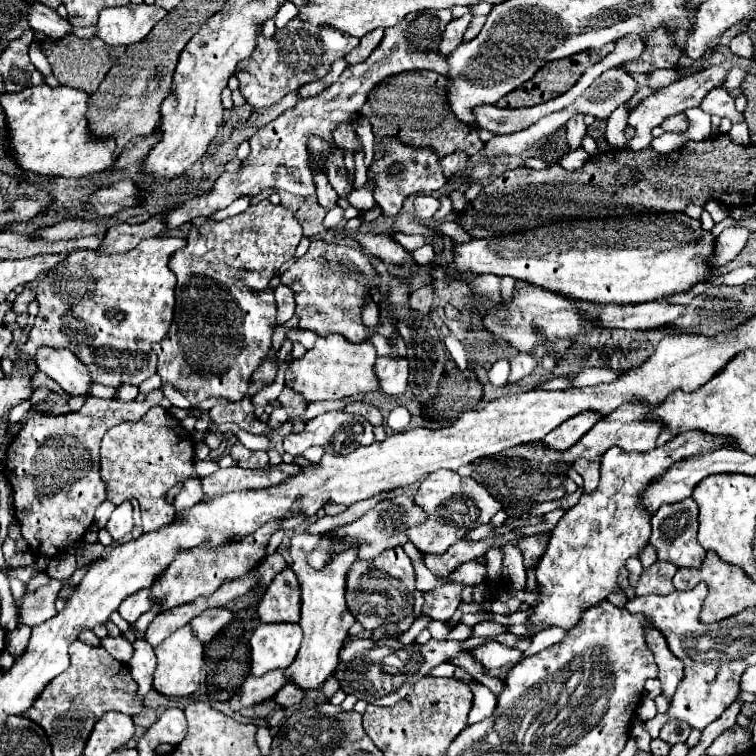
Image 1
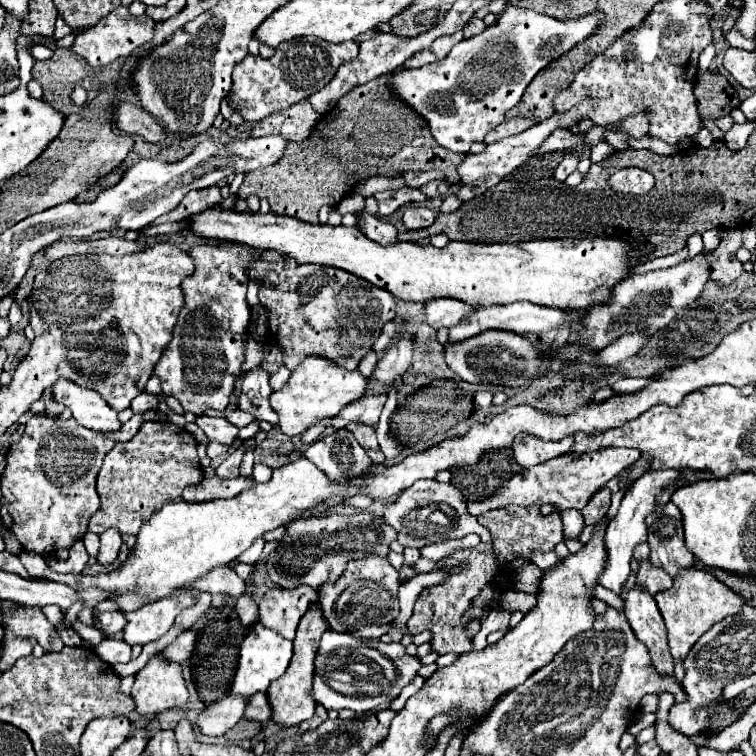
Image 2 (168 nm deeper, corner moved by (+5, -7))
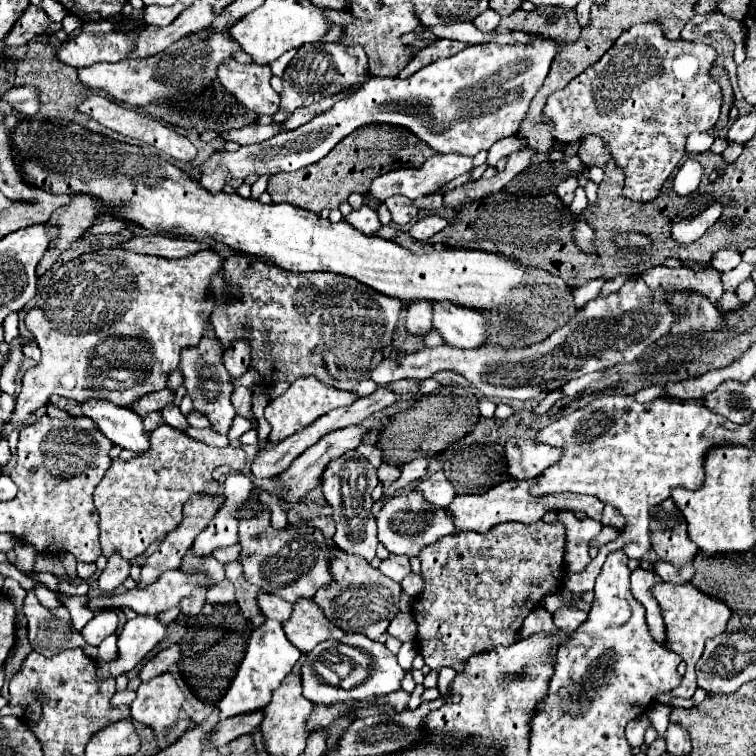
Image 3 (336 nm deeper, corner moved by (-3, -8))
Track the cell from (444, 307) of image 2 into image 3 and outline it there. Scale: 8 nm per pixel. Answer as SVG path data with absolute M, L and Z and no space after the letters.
M412 302L406 314L406 330L416 336L424 336L432 330L434 302Z

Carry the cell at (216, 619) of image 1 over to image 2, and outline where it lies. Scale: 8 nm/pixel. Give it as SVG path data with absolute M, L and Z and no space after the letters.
M184 631L180 633L164 651L162 651L162 659L172 661L172 663L182 663L192 655L196 643L196 631Z

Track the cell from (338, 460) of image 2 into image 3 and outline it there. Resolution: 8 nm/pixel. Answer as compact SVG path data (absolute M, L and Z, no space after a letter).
M346 452L340 458L334 458L326 470L322 480L322 492L330 506L334 506L334 522L336 522L336 534L334 544L356 556L364 556L368 562L376 558L376 526L362 526L364 520L372 518L372 498L370 492L376 488L378 476L376 468L366 458L356 458L354 452Z

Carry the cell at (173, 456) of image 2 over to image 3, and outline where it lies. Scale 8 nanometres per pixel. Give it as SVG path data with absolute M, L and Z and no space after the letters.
M168 424L152 432L152 448L138 458L120 460L114 458L106 476L96 488L96 508L100 514L100 542L102 554L108 558L112 552L120 552L126 560L140 556L154 540L166 536L180 522L182 506L192 492L218 492L218 482L212 478L212 470L228 464L232 470L242 470L246 454L240 448L212 448L204 442L190 438L186 432Z

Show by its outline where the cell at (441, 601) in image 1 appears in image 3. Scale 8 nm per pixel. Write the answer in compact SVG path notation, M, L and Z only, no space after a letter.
M504 522L480 534L474 530L456 536L444 536L436 544L426 546L418 556L422 562L424 590L412 602L412 616L418 624L418 652L432 670L450 666L460 670L464 658L492 650L496 646L510 646L524 618L542 602L542 596L562 586L564 578L564 542L566 534L562 524L534 524Z

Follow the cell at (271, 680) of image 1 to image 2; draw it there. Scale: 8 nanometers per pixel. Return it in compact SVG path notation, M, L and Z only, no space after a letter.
M222 697L208 705L196 719L196 729L202 735L218 737L224 735L228 729L232 729L244 715L246 699L242 697Z

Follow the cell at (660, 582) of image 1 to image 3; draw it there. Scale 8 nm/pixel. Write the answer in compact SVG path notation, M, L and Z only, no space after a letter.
M658 560L658 562L654 562L654 572L656 572L664 582L670 582L670 584L686 584L686 582L690 582L692 576L694 576L692 562L688 562L688 566L676 568L676 566L672 566L670 562Z

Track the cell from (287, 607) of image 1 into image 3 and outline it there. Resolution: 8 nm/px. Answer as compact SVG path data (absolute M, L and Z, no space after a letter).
M300 598L294 604L290 618L282 622L282 628L286 632L286 638L300 652L310 652L324 640L340 640L344 636L344 632L324 616L324 610L320 610L312 598Z

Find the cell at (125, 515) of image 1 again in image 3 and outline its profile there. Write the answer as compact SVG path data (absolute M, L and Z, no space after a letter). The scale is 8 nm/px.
M114 552L110 558L108 558L108 566L102 570L100 578L98 578L98 588L108 594L112 592L116 586L120 586L130 574L130 562L124 560L118 552Z

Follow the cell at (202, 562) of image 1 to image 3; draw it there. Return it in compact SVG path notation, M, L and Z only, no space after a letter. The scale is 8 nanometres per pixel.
M138 614L136 618L128 620L118 636L118 650L120 658L118 662L100 662L98 668L102 670L104 676L118 676L128 670L132 670L148 652L152 652L160 640L168 634L168 626L158 620L158 616L142 616Z

